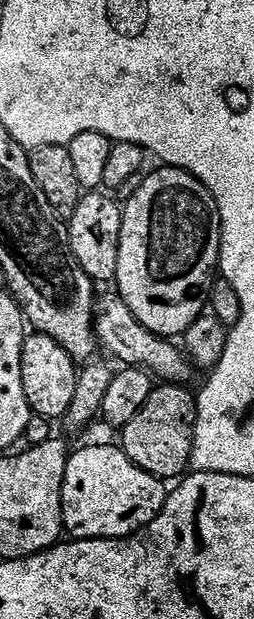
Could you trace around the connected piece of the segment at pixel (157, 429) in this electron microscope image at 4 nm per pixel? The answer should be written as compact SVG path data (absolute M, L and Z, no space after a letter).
M185 384L154 385L144 410L135 415L120 431L119 445L126 456L139 468L170 480L176 474L184 475L191 449L191 415L195 410L195 394Z

